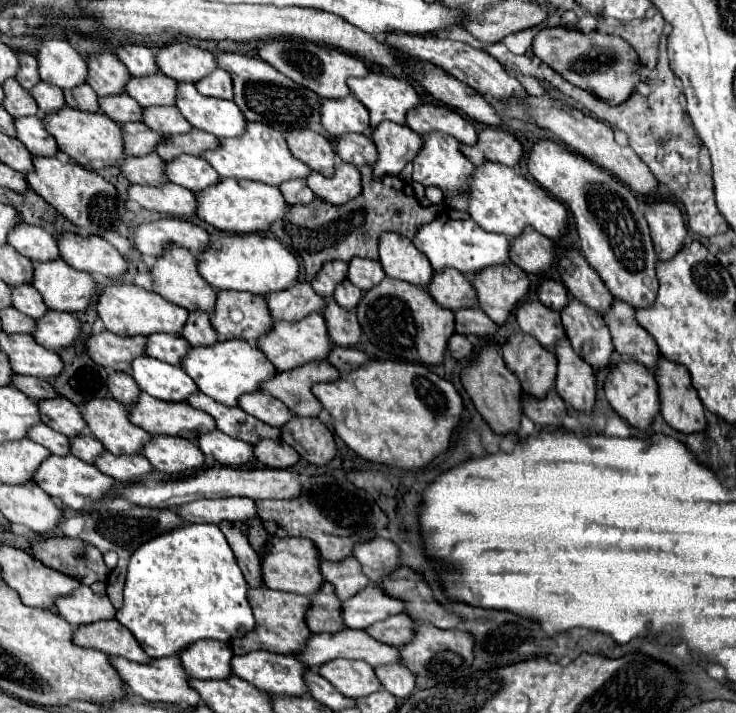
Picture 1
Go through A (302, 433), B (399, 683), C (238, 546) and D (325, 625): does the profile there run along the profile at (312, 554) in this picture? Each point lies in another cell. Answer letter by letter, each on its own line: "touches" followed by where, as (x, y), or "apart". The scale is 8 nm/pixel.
A: apart
B: apart
C: touches (262, 573)
D: touches (317, 590)

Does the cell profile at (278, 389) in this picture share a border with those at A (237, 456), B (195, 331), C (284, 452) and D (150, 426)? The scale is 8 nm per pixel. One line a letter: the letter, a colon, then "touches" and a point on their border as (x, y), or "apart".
A: apart
B: apart
C: apart
D: apart

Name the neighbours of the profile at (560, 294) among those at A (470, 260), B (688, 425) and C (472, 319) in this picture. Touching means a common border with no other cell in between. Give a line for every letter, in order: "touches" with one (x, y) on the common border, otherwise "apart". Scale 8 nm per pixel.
A: apart
B: apart
C: apart

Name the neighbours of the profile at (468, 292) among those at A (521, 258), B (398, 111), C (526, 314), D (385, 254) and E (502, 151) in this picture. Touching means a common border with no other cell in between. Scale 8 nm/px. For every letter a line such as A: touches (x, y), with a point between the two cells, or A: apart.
A: apart
B: apart
C: apart
D: touches (431, 280)
E: apart

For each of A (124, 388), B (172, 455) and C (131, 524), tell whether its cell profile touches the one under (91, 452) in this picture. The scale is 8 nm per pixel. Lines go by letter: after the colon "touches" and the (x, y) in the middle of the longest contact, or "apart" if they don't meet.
A: apart
B: apart
C: apart

